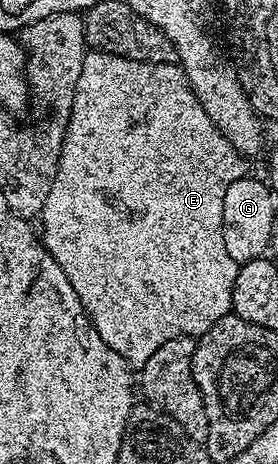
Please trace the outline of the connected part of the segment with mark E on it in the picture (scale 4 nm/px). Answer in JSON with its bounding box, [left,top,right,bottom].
[41,50,248,365]

